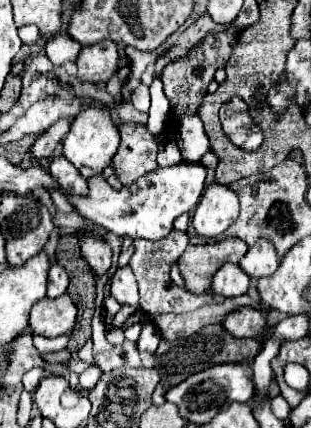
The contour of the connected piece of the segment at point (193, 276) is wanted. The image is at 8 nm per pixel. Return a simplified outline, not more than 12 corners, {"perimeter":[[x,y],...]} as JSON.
{"perimeter":[[238,239],[188,245],[178,269],[190,293],[204,293],[224,263],[238,263]]}

